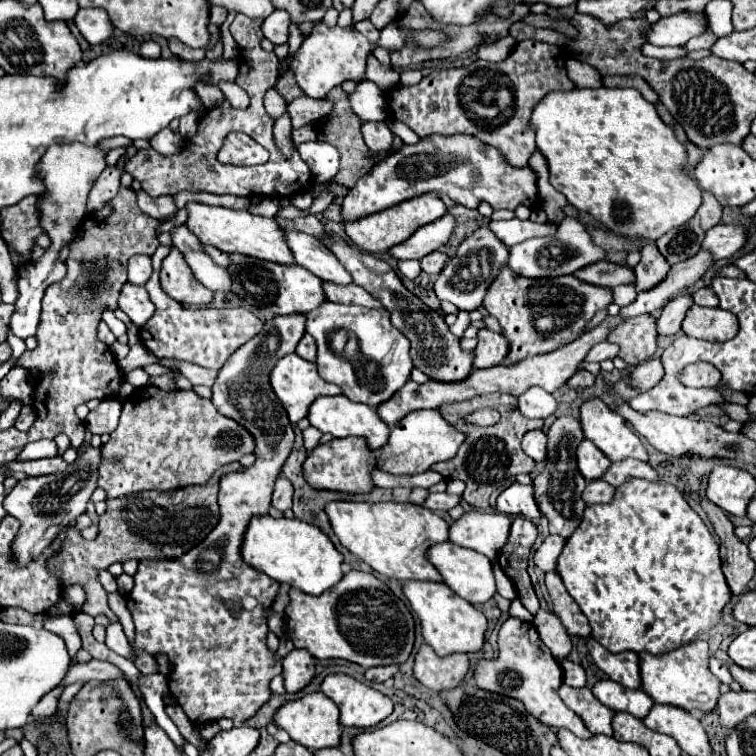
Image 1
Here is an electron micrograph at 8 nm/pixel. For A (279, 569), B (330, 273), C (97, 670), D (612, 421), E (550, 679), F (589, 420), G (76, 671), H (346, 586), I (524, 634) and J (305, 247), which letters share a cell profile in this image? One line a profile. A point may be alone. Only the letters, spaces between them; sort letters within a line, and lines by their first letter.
A
B J
C G
D F
E I
H

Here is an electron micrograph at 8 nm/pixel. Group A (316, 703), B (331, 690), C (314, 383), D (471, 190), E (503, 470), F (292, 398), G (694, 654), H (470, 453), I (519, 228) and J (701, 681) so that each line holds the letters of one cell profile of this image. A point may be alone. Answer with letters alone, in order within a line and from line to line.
A
B
C F
D
E H
G J
I

